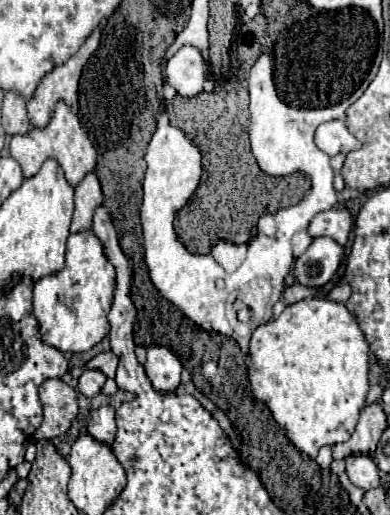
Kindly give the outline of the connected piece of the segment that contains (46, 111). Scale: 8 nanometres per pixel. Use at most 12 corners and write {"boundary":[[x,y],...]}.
{"boundary":[[95,29],[27,101],[31,127],[49,123],[57,101],[77,103],[81,69],[97,49]]}

